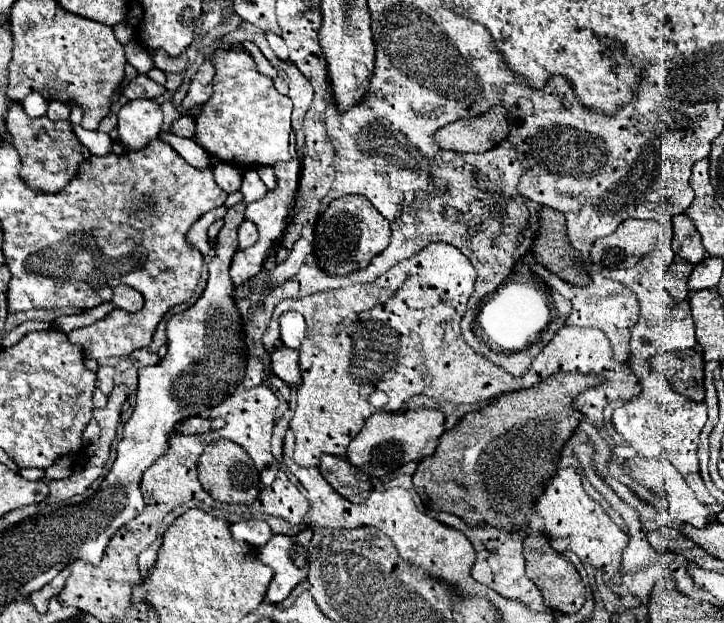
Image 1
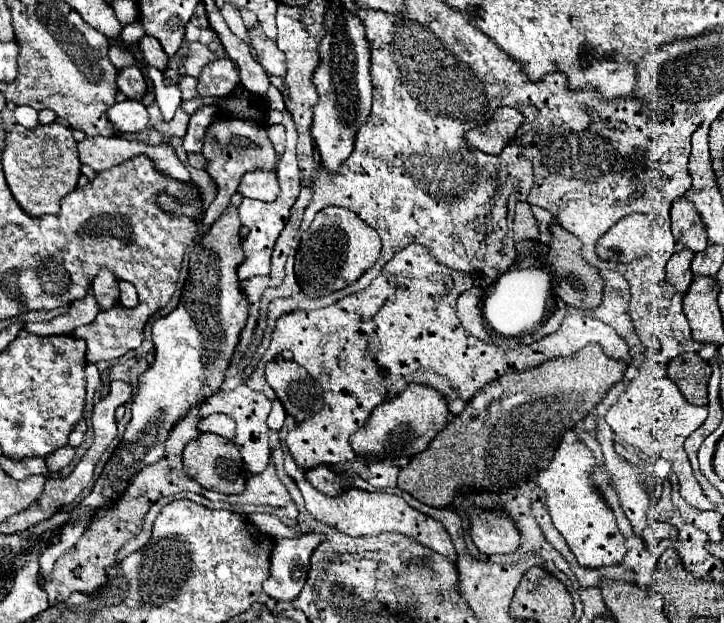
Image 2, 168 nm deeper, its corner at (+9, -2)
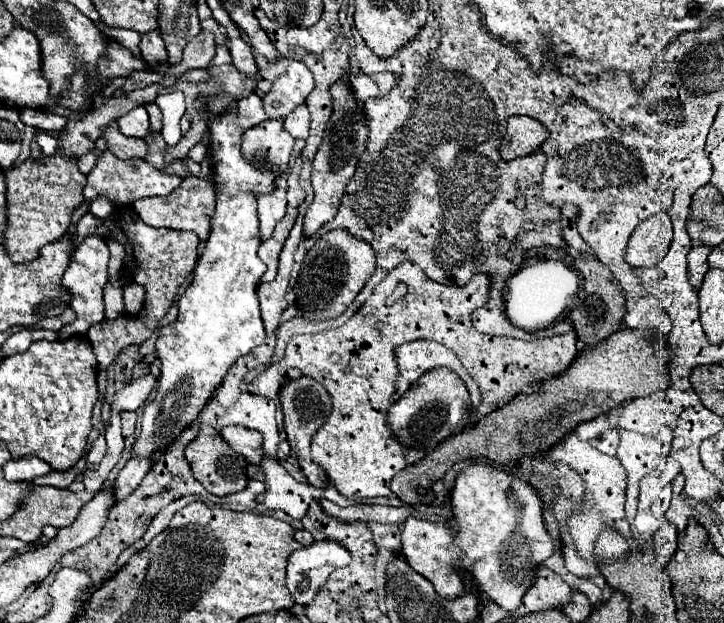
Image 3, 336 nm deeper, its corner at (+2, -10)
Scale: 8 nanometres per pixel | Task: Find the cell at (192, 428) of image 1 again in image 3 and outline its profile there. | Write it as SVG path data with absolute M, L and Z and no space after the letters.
M225 426L219 430L223 434L223 440L235 448L241 456L245 456L251 464L259 464L263 458L263 448L261 448L261 434L255 430L239 428L239 426Z

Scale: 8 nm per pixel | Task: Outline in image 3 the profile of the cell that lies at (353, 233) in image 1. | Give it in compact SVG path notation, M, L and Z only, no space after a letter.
M331 230L317 238L315 246L307 252L295 284L295 304L307 320L329 320L347 310L347 306L361 292L365 282L375 272L375 250L357 236L343 230Z

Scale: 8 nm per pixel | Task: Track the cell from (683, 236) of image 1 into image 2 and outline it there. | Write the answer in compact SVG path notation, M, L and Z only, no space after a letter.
M678 198L672 204L670 216L672 216L672 234L676 236L678 246L692 248L694 252L702 252L708 246L706 226L690 200Z

